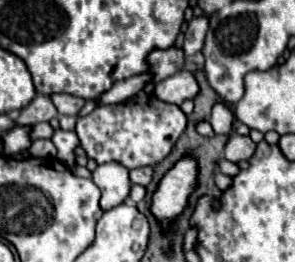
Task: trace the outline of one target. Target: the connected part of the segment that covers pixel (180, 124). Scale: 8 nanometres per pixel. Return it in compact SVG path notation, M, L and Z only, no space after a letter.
M140 91L138 95L130 97L130 101L102 105L96 107L90 115L80 117L76 123L76 135L88 159L94 159L96 163L116 161L126 169L134 169L160 163L172 151L180 133L186 129L186 123L188 119L180 107Z

